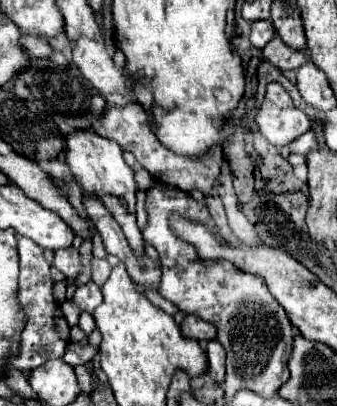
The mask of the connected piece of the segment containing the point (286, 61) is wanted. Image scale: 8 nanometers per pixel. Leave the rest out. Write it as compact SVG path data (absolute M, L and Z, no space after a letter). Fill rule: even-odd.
M278 35L262 49L262 55L280 71L298 69L298 65L308 61L306 53L294 53L294 49L290 49Z

